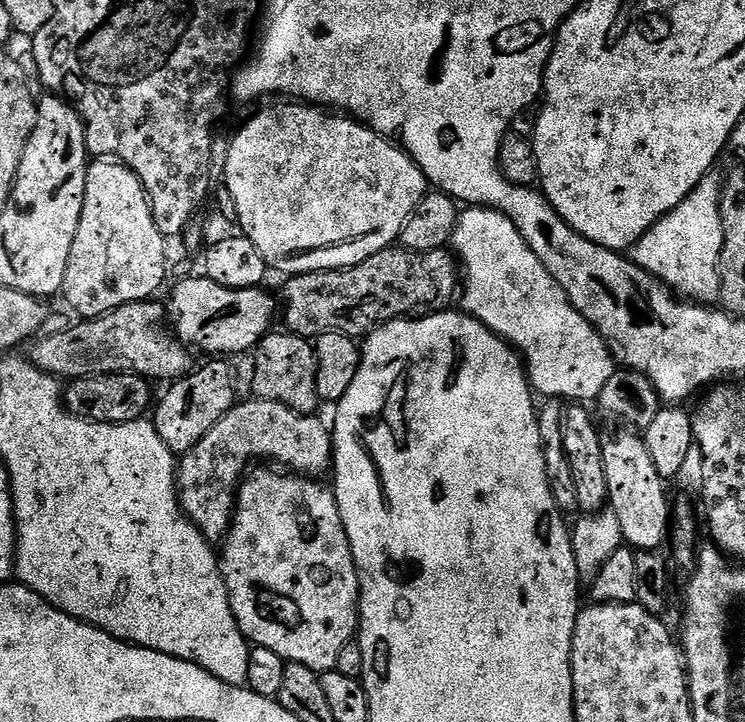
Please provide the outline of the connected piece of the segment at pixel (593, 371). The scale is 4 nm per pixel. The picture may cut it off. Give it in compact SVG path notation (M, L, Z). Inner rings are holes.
M468 206L461 211L460 217L458 218L456 229L452 235L450 248L458 257L458 264L462 269L462 296L464 292L463 311L474 317L478 322L485 324L491 332L501 336L507 344L512 345L512 347L520 353L521 357L526 361L528 381L532 384L533 393L540 395L541 392L541 397L555 398L561 402L599 401L600 395L602 394L602 386L606 386L606 382L610 382L610 378L618 371L618 361L616 357L613 356L611 348L609 348L605 340L600 337L600 331L569 302L566 298L566 294L562 290L562 286L558 286L558 282L554 282L554 278L550 278L550 274L542 266L538 254L534 254L534 250L530 250L530 246L526 246L522 234L518 234L518 226L514 226L514 222L510 222L510 218L506 218L493 208Z

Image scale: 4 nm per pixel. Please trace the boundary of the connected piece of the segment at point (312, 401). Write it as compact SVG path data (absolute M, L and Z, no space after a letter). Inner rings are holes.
M273 330L261 338L260 343L254 349L256 361L252 364L252 388L257 397L262 400L273 400L282 406L286 406L295 412L312 414L316 407L322 404L318 394L318 362L316 361L316 349L311 339L296 336L287 330Z

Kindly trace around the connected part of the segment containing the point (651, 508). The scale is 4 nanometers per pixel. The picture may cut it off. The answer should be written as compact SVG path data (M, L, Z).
M624 430L617 436L604 440L604 469L606 470L606 486L608 487L608 504L614 514L618 514L618 522L622 526L625 545L636 550L656 550L659 544L670 536L670 499L664 493L666 481L660 477L654 462L650 458L650 450L646 450L643 435L632 430Z

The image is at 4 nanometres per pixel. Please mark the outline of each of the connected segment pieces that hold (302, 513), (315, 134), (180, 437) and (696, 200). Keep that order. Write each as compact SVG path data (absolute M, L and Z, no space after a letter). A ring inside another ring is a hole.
M260 466L241 483L236 492L236 511L232 514L232 524L228 527L228 535L222 541L222 551L219 553L220 574L226 582L226 590L230 598L230 606L242 634L257 648L274 650L285 662L301 664L315 672L331 672L338 662L338 654L342 654L342 646L353 643L358 632L360 618L360 573L356 571L356 563L350 550L350 542L346 538L346 530L342 526L342 518L338 510L335 491L328 488L316 478L299 474L289 474L284 470L273 470L268 466Z
M276 102L273 108L264 108L253 120L248 120L240 128L240 133L232 140L228 148L228 161L224 164L223 183L230 190L236 207L236 220L240 224L239 231L248 237L250 242L262 254L269 269L288 272L289 277L301 276L303 272L329 272L335 268L349 268L358 262L366 262L374 254L384 248L391 248L400 239L400 231L406 226L410 214L414 214L414 206L422 202L422 198L430 191L428 180L423 170L412 161L411 156L387 136L380 136L355 118L337 114L332 110L307 102Z
M220 358L213 360L216 360L213 364L204 364L197 372L192 370L181 376L155 405L156 429L164 445L174 454L189 452L198 441L206 438L206 434L210 434L214 425L237 403L236 380L232 377L231 366L223 364Z
M709 174L706 178L702 178L702 182L698 182L696 189L674 210L670 210L670 214L662 217L649 232L642 234L642 238L630 250L630 259L639 268L644 268L657 280L668 285L677 297L705 306L715 305L720 298L720 255L724 245L724 227L720 213L721 195L721 177Z

